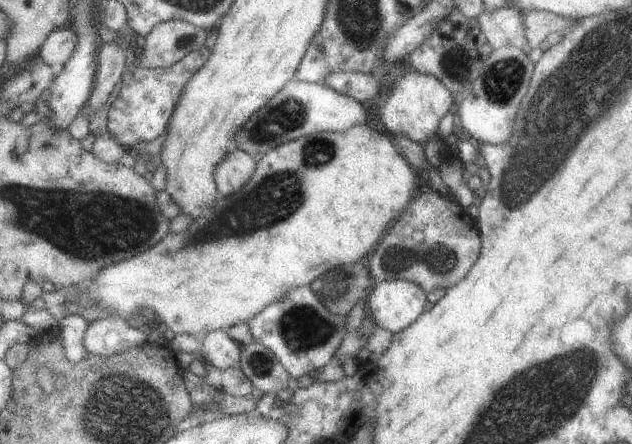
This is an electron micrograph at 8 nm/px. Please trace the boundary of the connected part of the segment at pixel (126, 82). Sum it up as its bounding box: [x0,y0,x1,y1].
[106,46,210,150]

